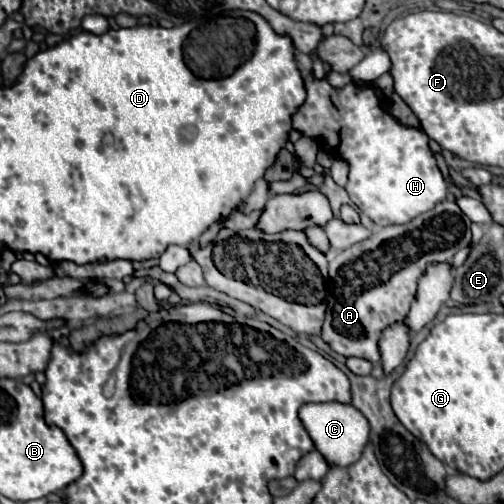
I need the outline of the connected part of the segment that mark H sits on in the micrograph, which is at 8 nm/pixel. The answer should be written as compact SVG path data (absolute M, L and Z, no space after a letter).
M306 77L306 89L308 97L306 103L298 109L298 113L292 119L294 129L302 131L304 135L310 137L324 137L326 139L326 149L328 149L328 139L340 139L338 143L338 155L348 161L350 165L350 179L346 183L346 191L354 205L366 213L376 225L402 225L418 217L420 213L432 209L436 203L444 201L448 191L444 187L444 177L440 169L436 167L434 155L428 147L428 137L424 131L404 127L400 125L388 109L388 101L380 99L372 87L368 89L356 89L354 83L334 89L328 85L326 79L318 81L312 77Z

